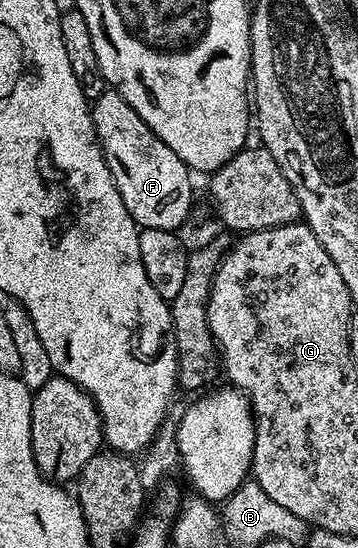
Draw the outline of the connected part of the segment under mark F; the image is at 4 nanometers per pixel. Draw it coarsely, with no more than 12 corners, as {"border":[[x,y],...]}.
{"border":[[116,90],[97,142],[138,227],[180,231],[189,167]]}

